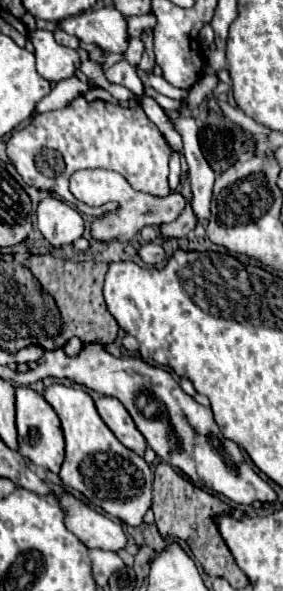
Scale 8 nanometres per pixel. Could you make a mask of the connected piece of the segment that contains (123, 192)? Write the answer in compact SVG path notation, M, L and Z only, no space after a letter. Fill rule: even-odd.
M101 168L75 172L71 176L71 194L77 200L87 202L87 204L93 204L93 200L99 200L99 204L115 200L119 204L117 223L109 223L113 222L113 218L109 218L109 214L105 214L91 224L91 234L97 240L115 240L115 238L119 238L123 242L131 240L143 226L161 226L161 224L177 220L179 214L183 212L183 208L187 206L187 200L181 192L171 192L165 198L155 198L149 194L137 194L121 174L111 172L111 170L101 170Z

